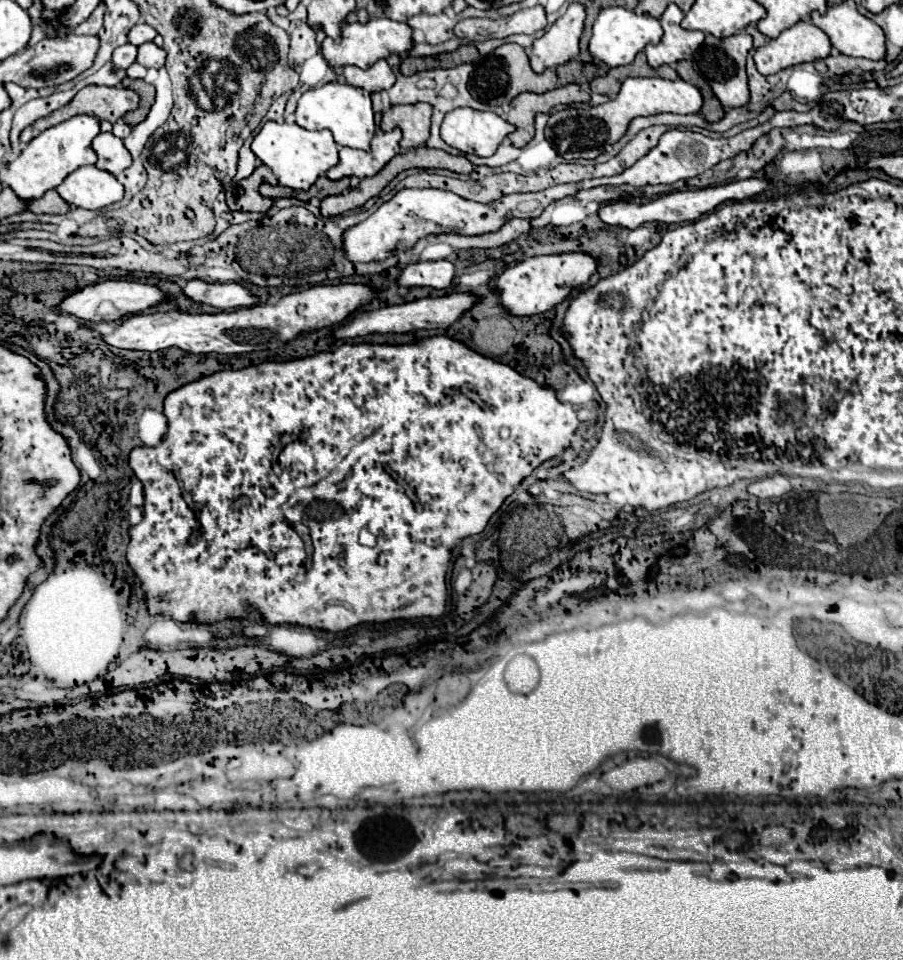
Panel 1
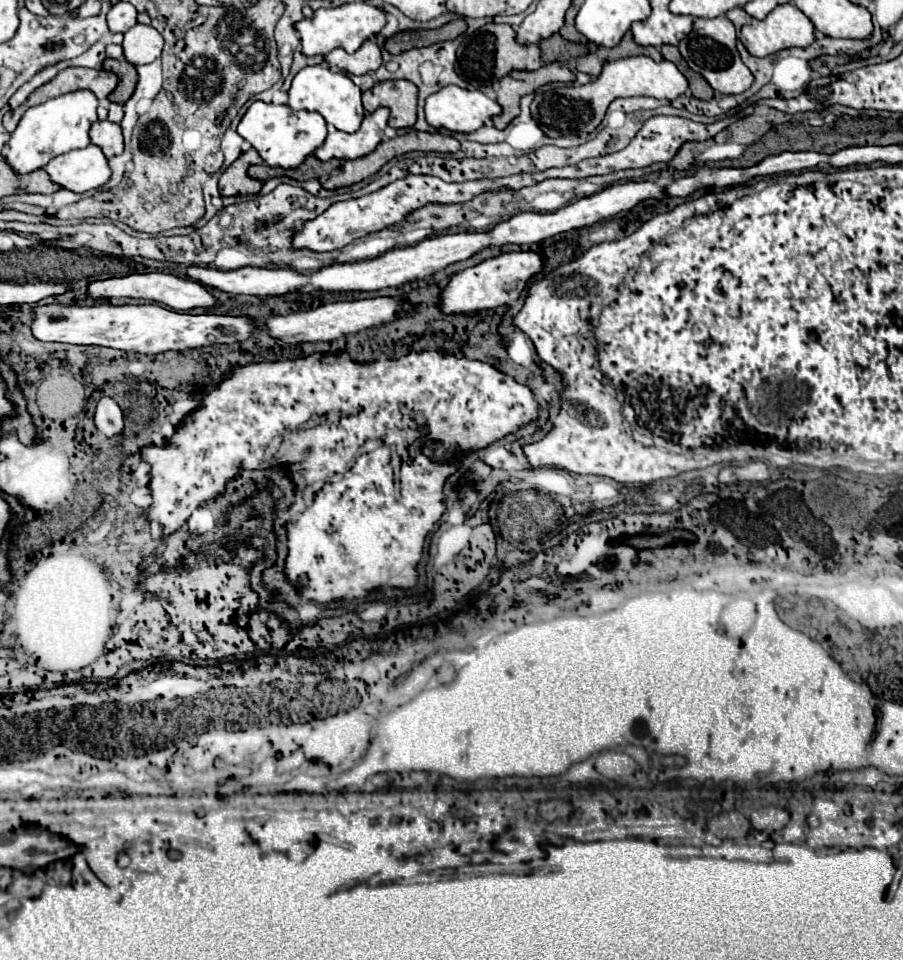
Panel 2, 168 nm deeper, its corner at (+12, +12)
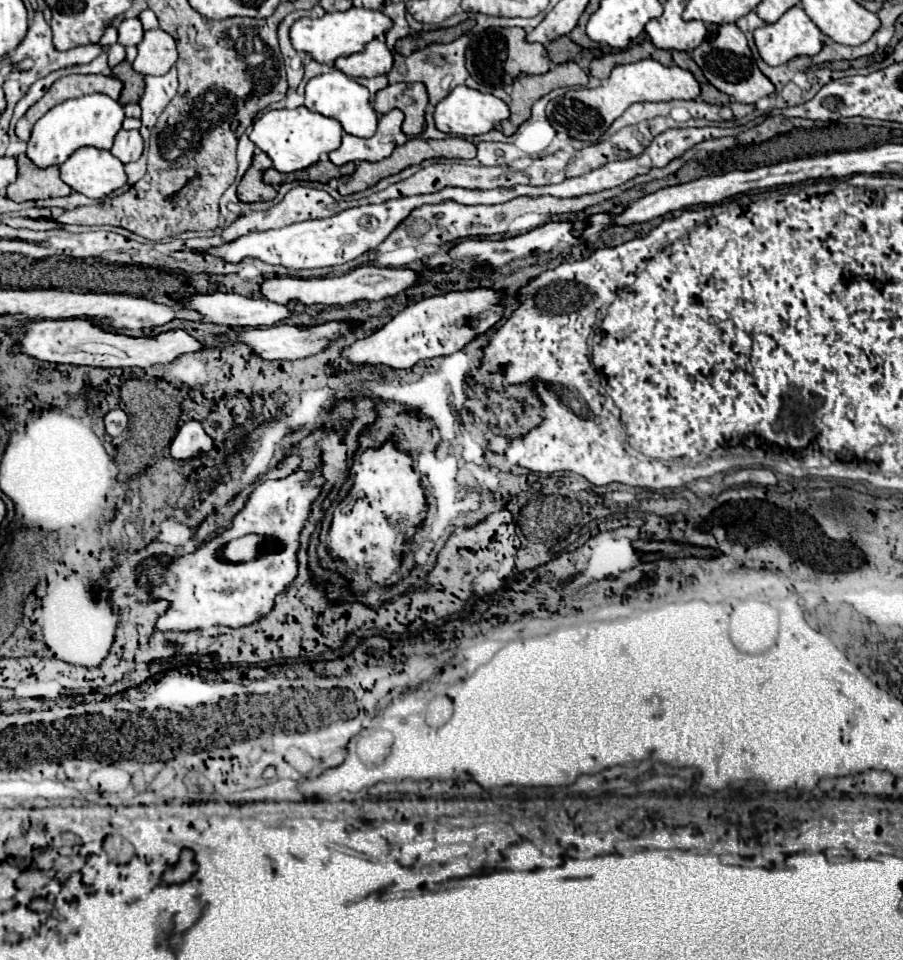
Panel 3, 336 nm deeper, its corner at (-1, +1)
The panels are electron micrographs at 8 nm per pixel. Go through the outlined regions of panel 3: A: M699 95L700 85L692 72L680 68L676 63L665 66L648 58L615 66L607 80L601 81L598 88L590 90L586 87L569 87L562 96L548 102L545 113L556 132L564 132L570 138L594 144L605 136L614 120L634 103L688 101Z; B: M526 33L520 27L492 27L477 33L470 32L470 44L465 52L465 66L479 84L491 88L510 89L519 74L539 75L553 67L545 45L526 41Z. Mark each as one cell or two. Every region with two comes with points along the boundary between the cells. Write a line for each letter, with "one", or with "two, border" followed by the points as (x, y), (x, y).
A: one
B: one

